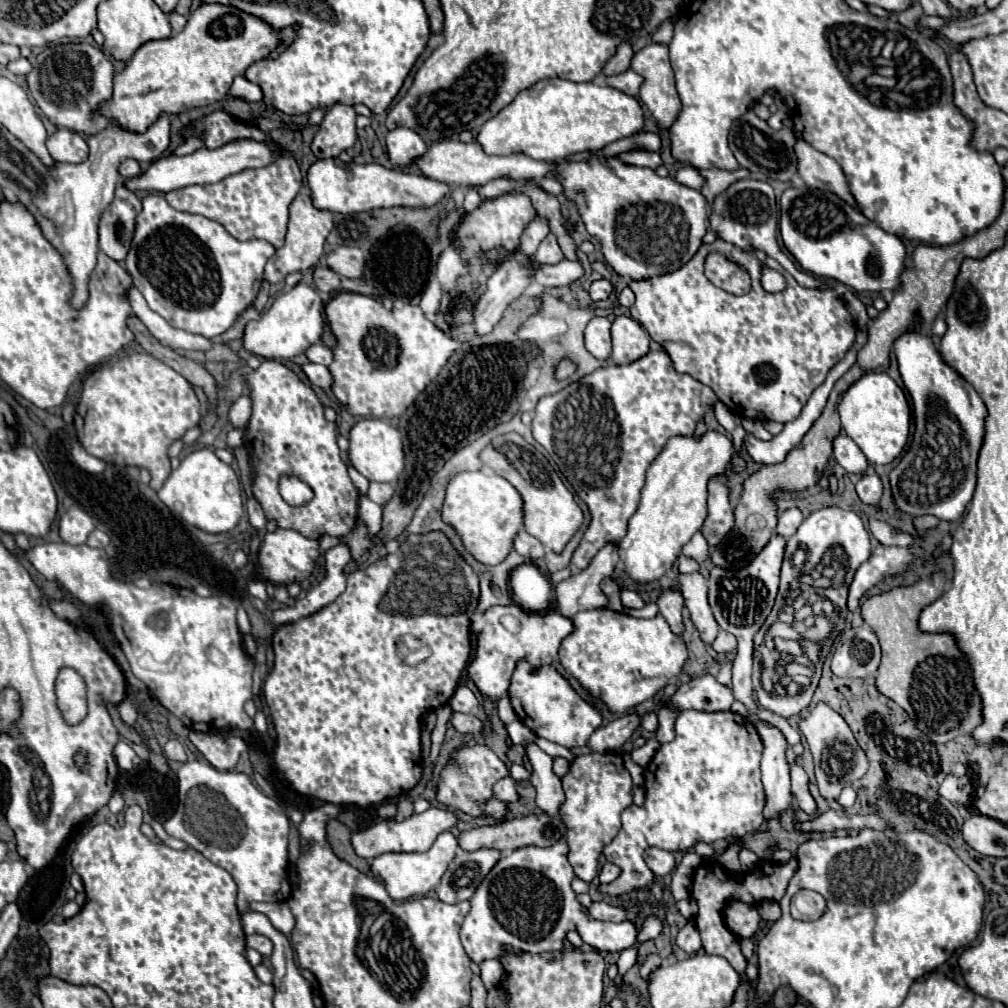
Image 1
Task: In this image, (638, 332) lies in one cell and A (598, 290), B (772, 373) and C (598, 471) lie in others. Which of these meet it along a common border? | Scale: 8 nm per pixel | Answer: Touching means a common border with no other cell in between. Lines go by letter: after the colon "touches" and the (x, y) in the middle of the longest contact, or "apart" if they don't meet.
A: apart
B: touches (641, 326)
C: touches (629, 362)

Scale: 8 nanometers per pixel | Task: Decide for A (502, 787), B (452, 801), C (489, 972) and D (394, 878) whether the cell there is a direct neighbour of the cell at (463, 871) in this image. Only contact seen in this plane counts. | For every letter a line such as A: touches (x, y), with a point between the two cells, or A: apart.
A: apart
B: apart
C: apart
D: touches (445, 869)

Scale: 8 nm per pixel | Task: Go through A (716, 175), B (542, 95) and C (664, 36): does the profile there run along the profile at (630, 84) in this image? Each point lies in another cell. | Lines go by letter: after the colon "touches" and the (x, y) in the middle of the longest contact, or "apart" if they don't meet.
A: apart
B: touches (619, 90)
C: apart

